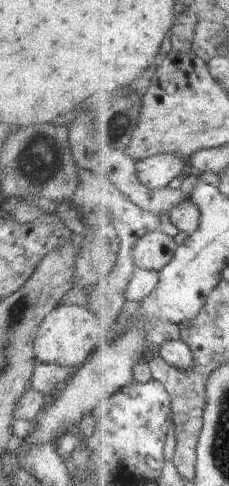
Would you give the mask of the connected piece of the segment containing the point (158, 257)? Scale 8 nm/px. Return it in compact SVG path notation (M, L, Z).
M163 230L145 235L135 245L137 268L161 273L175 259L178 247L174 237L167 235Z

